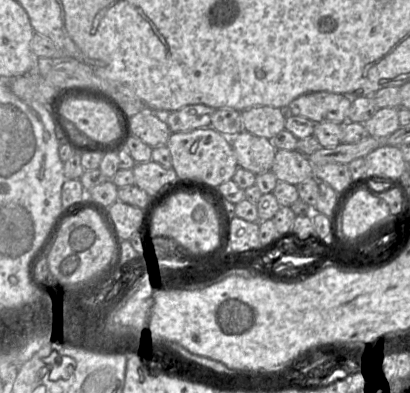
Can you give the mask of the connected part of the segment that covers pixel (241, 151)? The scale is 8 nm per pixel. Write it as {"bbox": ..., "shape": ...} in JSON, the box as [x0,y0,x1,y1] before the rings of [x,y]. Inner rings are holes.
{"bbox":[229,130,277,175],"shape":[[[244,130],[229,138],[238,168],[248,170],[255,175],[271,171],[277,151],[271,140]]]}

